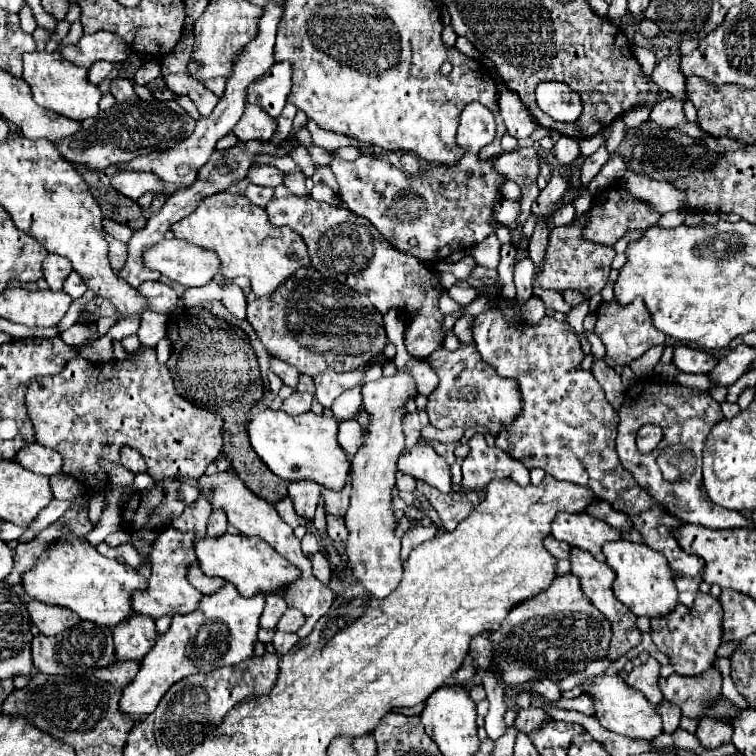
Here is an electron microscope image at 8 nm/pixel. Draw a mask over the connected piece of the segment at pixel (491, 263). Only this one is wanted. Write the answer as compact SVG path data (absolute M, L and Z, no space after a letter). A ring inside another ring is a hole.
M493 233L493 237L477 243L477 245L471 247L471 249L467 249L467 253L473 255L479 265L483 265L483 267L487 267L487 269L497 269L497 265L499 265L499 247L501 247L501 243L499 243L497 235Z

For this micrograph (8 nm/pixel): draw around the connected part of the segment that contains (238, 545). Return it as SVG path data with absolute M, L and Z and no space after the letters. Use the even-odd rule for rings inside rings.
M225 533L217 539L203 537L195 543L195 553L197 553L197 561L201 563L201 569L205 571L205 575L221 577L223 581L233 583L237 591L247 599L255 595L285 597L289 585L297 581L301 575L301 571L297 571L295 565L285 561L273 547L269 547L257 537L231 535L231 533Z

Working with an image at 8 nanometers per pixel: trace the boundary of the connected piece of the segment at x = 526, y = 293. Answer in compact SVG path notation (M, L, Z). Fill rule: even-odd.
M531 259L519 261L515 265L515 277L513 279L515 279L515 287L517 287L517 301L521 305L533 295L533 287L531 287L533 275L535 275L535 265L531 263Z

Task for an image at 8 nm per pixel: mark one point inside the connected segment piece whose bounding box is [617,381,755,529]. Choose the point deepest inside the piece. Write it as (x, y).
(672, 473)

